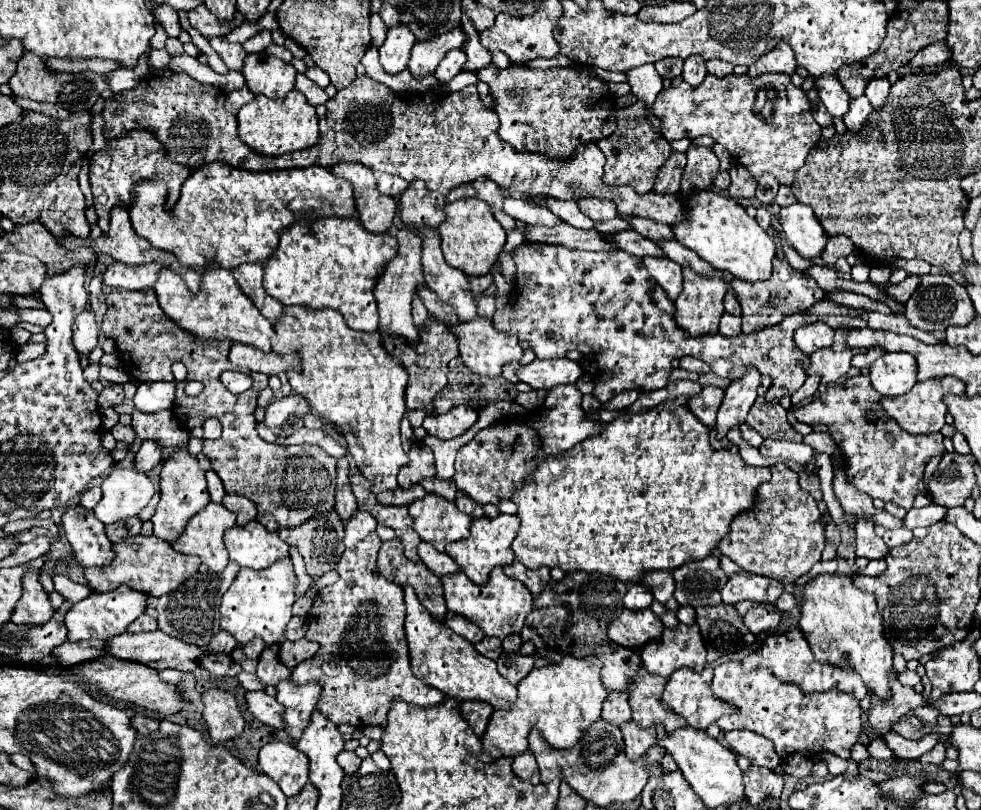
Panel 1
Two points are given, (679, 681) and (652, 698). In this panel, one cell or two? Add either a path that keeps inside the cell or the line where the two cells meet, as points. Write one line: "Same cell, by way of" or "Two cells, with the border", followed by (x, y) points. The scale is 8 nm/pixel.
Two cells, with the border (667, 679), (662, 700), (664, 700), (672, 712), (683, 716), (683, 719), (688, 721), (688, 725)

